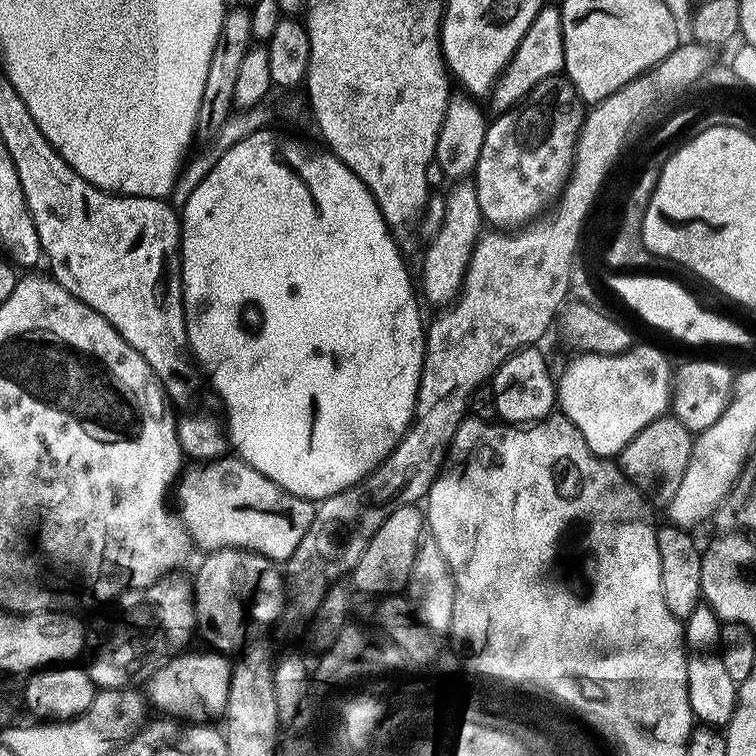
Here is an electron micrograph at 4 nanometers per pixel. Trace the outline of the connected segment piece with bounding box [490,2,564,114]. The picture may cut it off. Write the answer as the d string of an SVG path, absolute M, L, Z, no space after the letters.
M552 2L545 3L538 10L534 22L530 22L530 30L522 34L522 42L518 42L518 50L504 67L504 73L496 79L490 93L493 113L508 112L517 104L527 100L528 95L538 87L542 81L558 76L564 70L564 35L562 34L562 18L559 7Z

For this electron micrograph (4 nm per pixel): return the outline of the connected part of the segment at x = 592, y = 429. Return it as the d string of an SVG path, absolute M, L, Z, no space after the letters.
M633 343L627 352L618 354L594 354L585 352L573 355L573 360L564 368L564 373L558 376L558 408L563 415L582 434L586 446L595 456L605 458L619 457L621 450L642 430L642 426L650 426L659 416L669 411L672 403L672 381L674 379L674 364L664 357L660 348L652 344Z

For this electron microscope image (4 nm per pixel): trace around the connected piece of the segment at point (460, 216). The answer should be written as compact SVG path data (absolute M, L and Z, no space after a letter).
M453 183L446 192L442 226L431 237L429 244L432 245L424 252L424 265L420 268L420 276L418 272L418 288L425 301L428 299L432 304L440 304L436 306L447 306L459 296L470 254L480 239L485 224L484 215L478 206L475 183Z

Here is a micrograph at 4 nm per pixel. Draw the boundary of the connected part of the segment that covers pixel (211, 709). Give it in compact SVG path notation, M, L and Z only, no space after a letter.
M216 650L192 651L185 651L163 661L147 677L147 703L151 707L153 704L161 708L164 711L161 713L184 722L208 722L211 716L223 717L228 706L228 681L232 679L229 657Z

